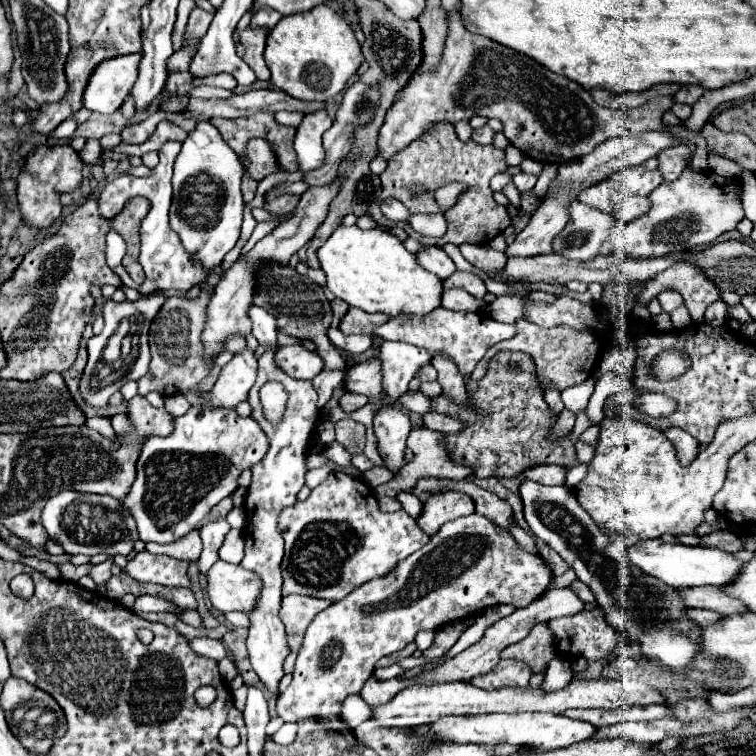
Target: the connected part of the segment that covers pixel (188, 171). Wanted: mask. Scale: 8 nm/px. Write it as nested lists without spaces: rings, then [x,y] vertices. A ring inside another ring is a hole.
[[[201,121],[183,141],[183,149],[175,161],[173,173],[173,205],[171,227],[181,237],[187,251],[201,259],[205,269],[221,263],[235,247],[241,233],[243,197],[241,177],[245,173],[241,157],[223,141],[211,121]]]

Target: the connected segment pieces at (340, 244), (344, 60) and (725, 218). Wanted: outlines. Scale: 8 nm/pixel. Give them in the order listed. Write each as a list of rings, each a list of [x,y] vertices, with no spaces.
[[[341,225],[319,249],[319,263],[327,273],[329,291],[347,305],[367,313],[383,313],[387,317],[405,313],[425,317],[433,309],[441,307],[443,281],[425,271],[417,263],[417,255],[407,251],[405,245],[389,231],[363,231],[357,225]]]
[[[321,5],[309,13],[295,13],[295,15],[283,17],[269,31],[267,47],[265,47],[265,63],[271,71],[271,83],[281,91],[285,91],[287,95],[301,101],[327,101],[345,89],[347,81],[361,67],[363,53],[351,25],[341,15],[337,15],[329,5]]]
[[[685,167],[677,181],[661,183],[651,195],[651,211],[625,225],[627,257],[661,257],[673,251],[689,251],[709,245],[721,233],[733,231],[743,219],[743,205],[737,199],[739,179],[717,177],[713,171],[693,171]]]

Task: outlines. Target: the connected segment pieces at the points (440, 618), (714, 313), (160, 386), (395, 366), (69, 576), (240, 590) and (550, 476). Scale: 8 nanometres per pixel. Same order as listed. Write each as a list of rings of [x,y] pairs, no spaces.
[[[473,513],[449,521],[429,539],[427,545],[409,555],[409,559],[401,561],[393,569],[393,575],[389,575],[387,579],[373,579],[357,587],[357,591],[333,603],[313,619],[297,655],[293,681],[277,699],[277,715],[287,723],[307,719],[311,715],[341,715],[341,703],[347,695],[361,691],[363,683],[369,679],[369,675],[373,675],[375,663],[381,657],[401,651],[405,645],[415,641],[415,635],[419,631],[439,629],[449,621],[471,617],[485,607],[499,603],[527,607],[547,589],[549,581],[549,563],[523,551],[509,531],[497,527],[483,515]]]
[[[717,299],[709,307],[704,314],[704,322],[712,327],[722,326],[727,317],[727,305],[723,303],[723,299]]]
[[[203,291],[197,301],[189,301],[183,297],[169,297],[161,305],[149,329],[149,349],[151,349],[151,367],[139,383],[139,395],[147,395],[151,391],[161,393],[163,397],[183,393],[187,389],[197,391],[201,379],[205,379],[211,371],[211,363],[203,361],[201,347],[201,331],[205,327],[205,311],[207,311],[209,295]]]
[[[385,341],[381,345],[381,375],[383,375],[383,391],[387,397],[395,399],[393,403],[397,403],[397,399],[407,391],[409,381],[413,379],[415,371],[423,365],[427,365],[431,359],[429,355],[425,355],[425,351],[421,351],[421,347],[413,347],[413,345],[405,345],[405,343],[393,343],[393,341]]]
[[[61,563],[59,565],[59,573],[61,573],[61,579],[67,579],[67,581],[73,581],[77,583],[83,575],[87,575],[91,569],[91,565],[81,565],[81,567],[75,567],[73,563]]]
[[[217,561],[207,573],[207,591],[215,609],[221,613],[241,611],[251,613],[257,609],[263,583],[257,573]]]
[[[535,465],[521,473],[523,479],[537,481],[543,485],[563,485],[565,483],[565,469],[559,465]]]

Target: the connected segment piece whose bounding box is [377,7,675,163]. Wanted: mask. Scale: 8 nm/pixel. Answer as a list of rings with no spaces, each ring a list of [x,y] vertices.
[[[459,7],[453,9],[453,13],[447,19],[449,31],[445,39],[445,49],[441,55],[439,65],[435,71],[419,73],[415,75],[409,85],[399,93],[399,99],[395,105],[387,111],[387,119],[379,131],[379,155],[389,159],[393,153],[401,151],[401,147],[407,147],[411,141],[415,141],[425,129],[429,129],[435,123],[457,123],[461,119],[471,119],[473,115],[483,117],[495,117],[503,123],[505,137],[513,147],[517,147],[523,155],[537,159],[543,163],[565,163],[569,159],[577,159],[581,155],[591,153],[599,143],[611,137],[631,137],[641,131],[661,131],[661,115],[673,107],[673,97],[653,97],[643,107],[627,109],[627,111],[615,111],[615,109],[603,109],[599,107],[593,97],[579,85],[569,81],[567,77],[561,77],[541,63],[529,59],[527,55],[521,55],[501,43],[495,43],[489,37],[481,37],[475,33],[469,33],[463,27]]]

